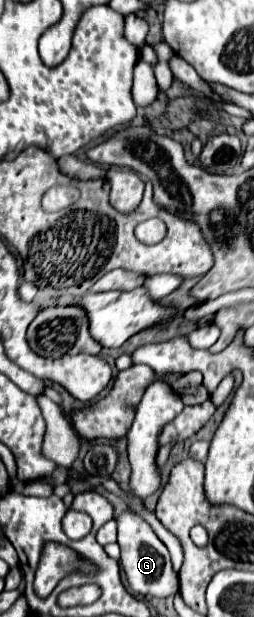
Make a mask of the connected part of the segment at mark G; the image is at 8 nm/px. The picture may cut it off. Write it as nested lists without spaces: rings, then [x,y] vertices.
[[[124,512],[116,520],[118,520],[118,544],[122,548],[120,564],[126,572],[132,592],[140,596],[156,596],[156,598],[178,594],[178,576],[172,570],[168,548],[154,534],[150,524],[134,512]]]

